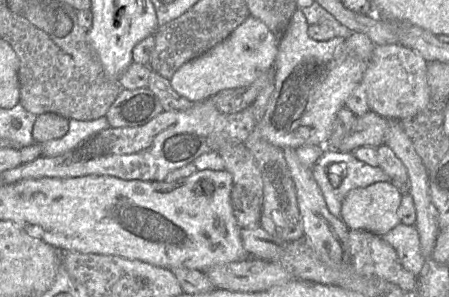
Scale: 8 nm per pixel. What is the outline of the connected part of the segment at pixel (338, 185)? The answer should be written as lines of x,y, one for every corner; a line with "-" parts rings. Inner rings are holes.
326,149
311,168
331,214
340,217
342,201
348,192
376,182
390,182
384,171
355,158
351,152

